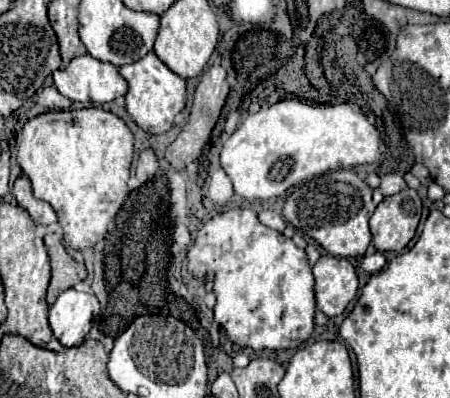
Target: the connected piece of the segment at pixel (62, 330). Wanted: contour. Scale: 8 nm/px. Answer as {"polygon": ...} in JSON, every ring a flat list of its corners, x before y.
{"polygon":[[75,288,61,292,49,308,49,326,55,338,65,348,79,346,91,330,95,310,99,310,95,294,77,292]]}

